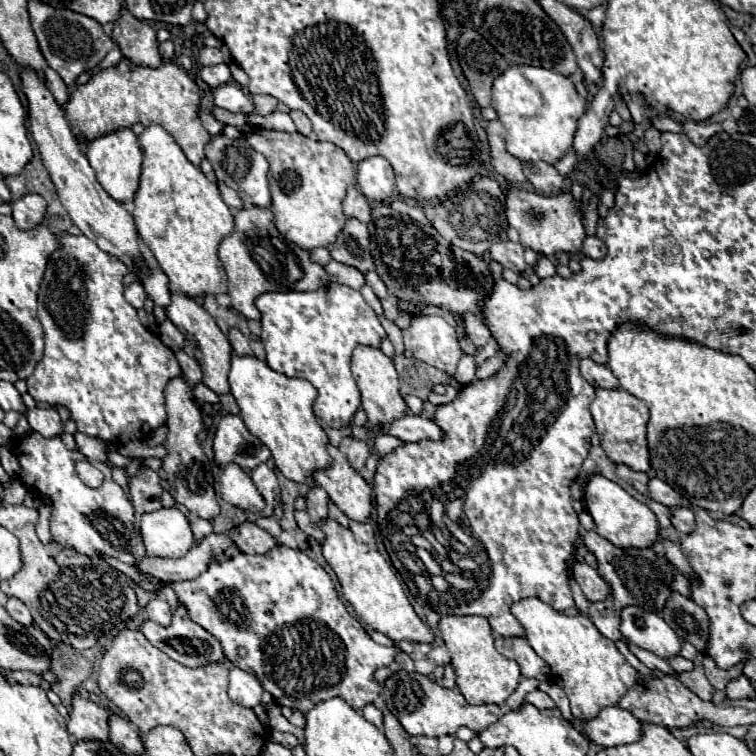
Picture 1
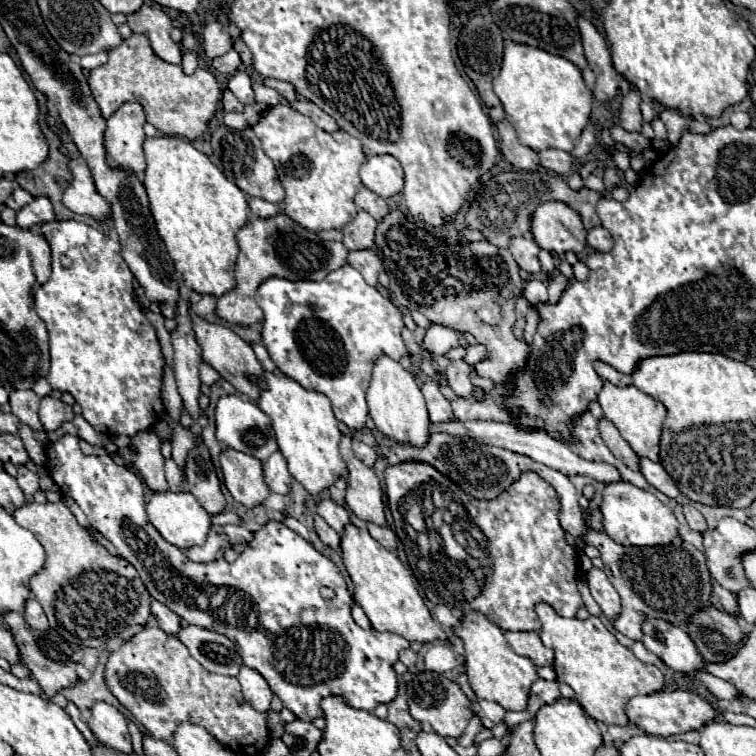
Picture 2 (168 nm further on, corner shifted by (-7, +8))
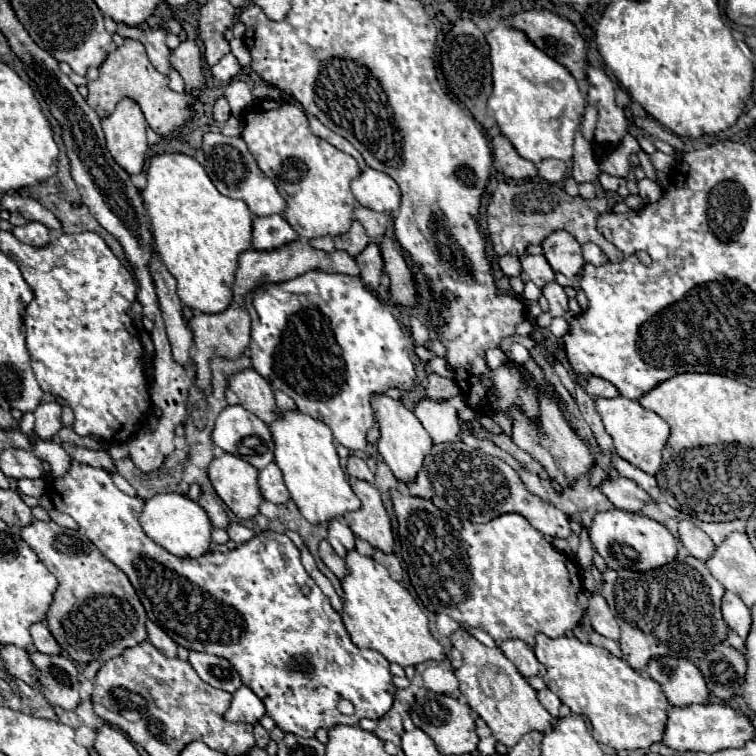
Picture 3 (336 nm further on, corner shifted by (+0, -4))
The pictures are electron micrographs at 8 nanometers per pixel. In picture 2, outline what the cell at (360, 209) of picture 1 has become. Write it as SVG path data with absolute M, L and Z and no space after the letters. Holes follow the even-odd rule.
M362 186L356 196L354 196L354 202L358 208L366 210L374 220L382 220L386 214L388 214L388 206L386 206L386 200L380 198L378 194L374 194L372 190L368 190L366 186Z

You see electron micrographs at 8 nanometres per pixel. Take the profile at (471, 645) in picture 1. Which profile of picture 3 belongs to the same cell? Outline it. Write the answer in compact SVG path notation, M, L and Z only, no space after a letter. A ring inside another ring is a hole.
M459 626L451 634L451 642L463 654L463 666L459 670L455 670L455 676L459 680L459 690L467 698L467 704L493 730L493 736L497 742L511 748L527 732L533 732L533 730L547 732L553 728L555 720L539 704L535 690L529 686L529 682L517 672L515 664L511 660L507 660L499 648L483 646L463 626ZM485 666L489 666L489 668L485 668Z

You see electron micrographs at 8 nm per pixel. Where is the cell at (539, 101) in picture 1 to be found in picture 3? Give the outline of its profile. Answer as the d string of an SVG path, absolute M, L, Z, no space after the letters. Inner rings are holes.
M497 22L497 26L485 34L491 56L493 94L487 102L487 112L497 120L501 134L535 164L545 158L571 160L573 158L573 134L581 124L585 112L585 100L577 88L571 72L555 58L539 50L525 32Z

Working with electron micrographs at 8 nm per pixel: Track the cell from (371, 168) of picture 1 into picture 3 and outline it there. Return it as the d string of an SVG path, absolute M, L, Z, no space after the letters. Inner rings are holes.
M367 168L351 182L353 196L365 208L375 212L395 212L401 202L401 192L397 182L385 172Z

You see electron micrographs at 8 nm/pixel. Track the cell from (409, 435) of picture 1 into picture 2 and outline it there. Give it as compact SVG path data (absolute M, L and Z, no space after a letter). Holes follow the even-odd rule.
M450 420L450 422L442 422L442 424L434 424L434 430L442 430L450 436L466 436L472 438L474 442L480 444L490 444L490 446L498 446L498 448L506 448L510 452L516 454L524 454L540 464L546 464L550 468L556 468L560 472L564 472L566 476L574 476L574 474L586 474L596 478L598 482L616 482L620 480L620 474L614 466L610 464L598 464L598 462L588 462L578 458L566 444L562 444L560 440L554 440L550 434L546 432L524 432L512 424L502 424L502 422L488 422L488 420L474 420L474 422L458 422L458 420Z

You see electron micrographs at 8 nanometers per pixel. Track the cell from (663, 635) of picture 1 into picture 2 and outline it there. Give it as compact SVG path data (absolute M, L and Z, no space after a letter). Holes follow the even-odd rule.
M650 618L642 622L642 644L654 652L668 668L674 672L694 672L702 670L704 662L690 640L690 636L676 624L670 624L662 618Z

